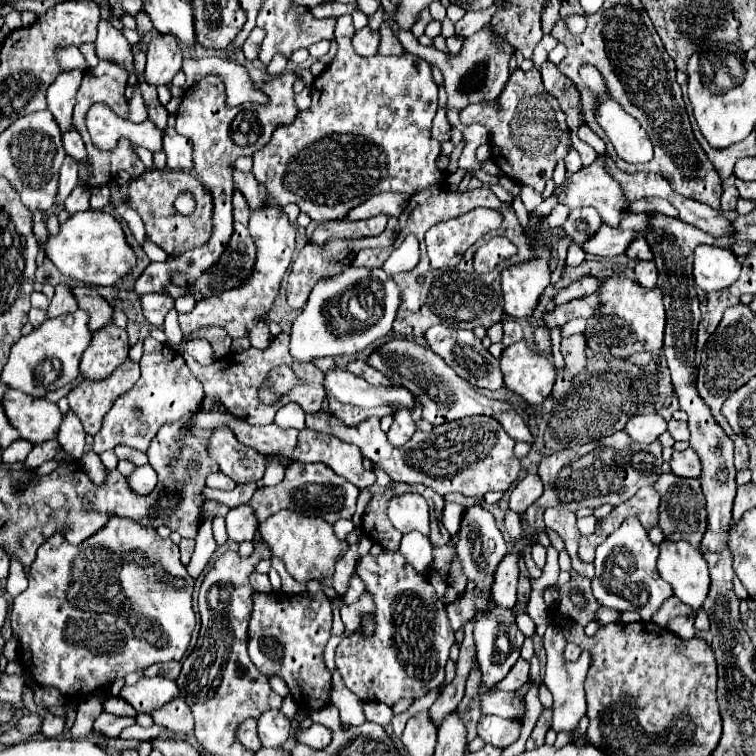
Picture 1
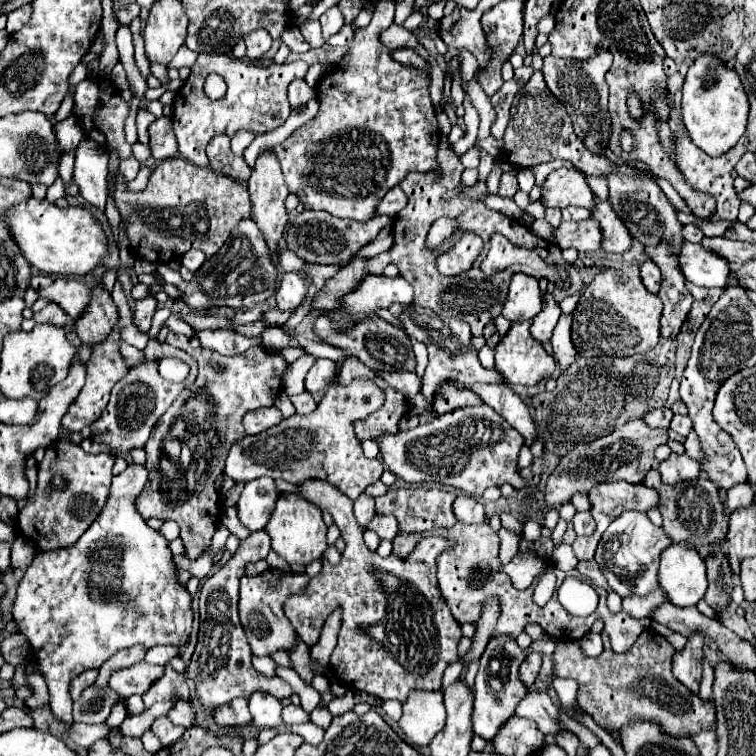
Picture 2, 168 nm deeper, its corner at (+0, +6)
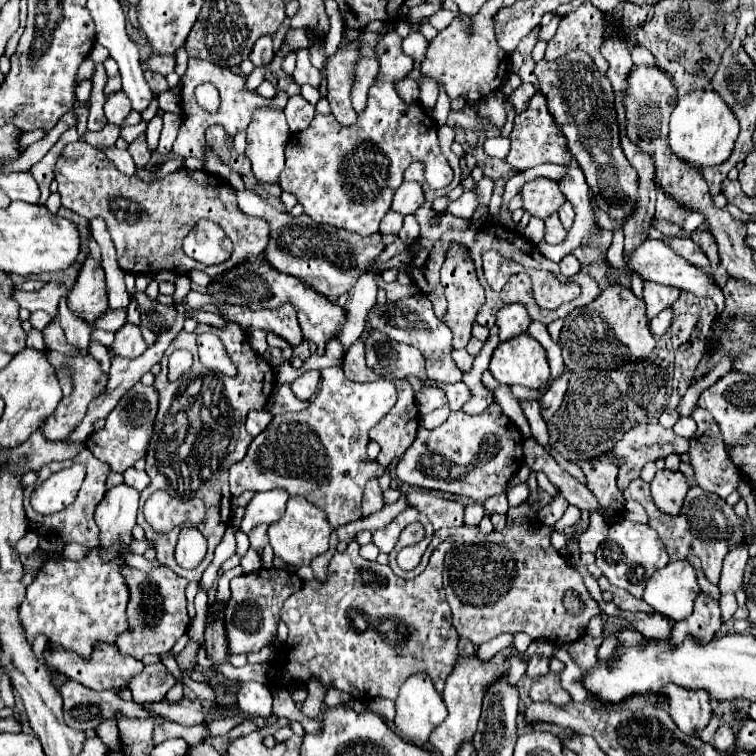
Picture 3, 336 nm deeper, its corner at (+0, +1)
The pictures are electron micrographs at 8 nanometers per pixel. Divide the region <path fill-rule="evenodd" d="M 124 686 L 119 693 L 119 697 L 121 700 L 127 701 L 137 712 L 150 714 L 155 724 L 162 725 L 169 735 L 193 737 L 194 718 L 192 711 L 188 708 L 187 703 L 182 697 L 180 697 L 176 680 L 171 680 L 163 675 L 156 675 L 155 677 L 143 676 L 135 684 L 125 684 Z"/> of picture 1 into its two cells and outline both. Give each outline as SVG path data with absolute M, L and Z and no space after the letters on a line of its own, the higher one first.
M163 675L143 676L135 684L125 684L124 686L119 693L120 699L127 701L139 713L151 714L154 709L160 709L168 701L180 697L176 680L171 680Z
M182 697L168 701L160 709L154 709L151 717L156 725L162 725L169 735L183 735L193 737L194 718L192 711Z

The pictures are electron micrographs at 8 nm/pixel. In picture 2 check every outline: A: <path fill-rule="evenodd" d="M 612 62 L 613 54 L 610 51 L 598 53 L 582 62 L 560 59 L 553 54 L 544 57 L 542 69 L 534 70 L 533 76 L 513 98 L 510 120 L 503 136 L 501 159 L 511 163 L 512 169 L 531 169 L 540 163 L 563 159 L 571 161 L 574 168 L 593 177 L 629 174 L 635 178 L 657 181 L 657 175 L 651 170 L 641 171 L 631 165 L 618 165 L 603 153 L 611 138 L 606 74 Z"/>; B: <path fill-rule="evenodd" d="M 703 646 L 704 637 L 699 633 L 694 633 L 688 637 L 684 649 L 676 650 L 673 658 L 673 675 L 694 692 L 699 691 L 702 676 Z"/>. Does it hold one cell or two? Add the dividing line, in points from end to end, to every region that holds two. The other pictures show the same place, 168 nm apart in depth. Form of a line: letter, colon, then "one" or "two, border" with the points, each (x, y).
A: two, border (540, 70), (546, 87), (564, 106), (572, 122), (575, 134), (592, 151), (602, 153)
B: one

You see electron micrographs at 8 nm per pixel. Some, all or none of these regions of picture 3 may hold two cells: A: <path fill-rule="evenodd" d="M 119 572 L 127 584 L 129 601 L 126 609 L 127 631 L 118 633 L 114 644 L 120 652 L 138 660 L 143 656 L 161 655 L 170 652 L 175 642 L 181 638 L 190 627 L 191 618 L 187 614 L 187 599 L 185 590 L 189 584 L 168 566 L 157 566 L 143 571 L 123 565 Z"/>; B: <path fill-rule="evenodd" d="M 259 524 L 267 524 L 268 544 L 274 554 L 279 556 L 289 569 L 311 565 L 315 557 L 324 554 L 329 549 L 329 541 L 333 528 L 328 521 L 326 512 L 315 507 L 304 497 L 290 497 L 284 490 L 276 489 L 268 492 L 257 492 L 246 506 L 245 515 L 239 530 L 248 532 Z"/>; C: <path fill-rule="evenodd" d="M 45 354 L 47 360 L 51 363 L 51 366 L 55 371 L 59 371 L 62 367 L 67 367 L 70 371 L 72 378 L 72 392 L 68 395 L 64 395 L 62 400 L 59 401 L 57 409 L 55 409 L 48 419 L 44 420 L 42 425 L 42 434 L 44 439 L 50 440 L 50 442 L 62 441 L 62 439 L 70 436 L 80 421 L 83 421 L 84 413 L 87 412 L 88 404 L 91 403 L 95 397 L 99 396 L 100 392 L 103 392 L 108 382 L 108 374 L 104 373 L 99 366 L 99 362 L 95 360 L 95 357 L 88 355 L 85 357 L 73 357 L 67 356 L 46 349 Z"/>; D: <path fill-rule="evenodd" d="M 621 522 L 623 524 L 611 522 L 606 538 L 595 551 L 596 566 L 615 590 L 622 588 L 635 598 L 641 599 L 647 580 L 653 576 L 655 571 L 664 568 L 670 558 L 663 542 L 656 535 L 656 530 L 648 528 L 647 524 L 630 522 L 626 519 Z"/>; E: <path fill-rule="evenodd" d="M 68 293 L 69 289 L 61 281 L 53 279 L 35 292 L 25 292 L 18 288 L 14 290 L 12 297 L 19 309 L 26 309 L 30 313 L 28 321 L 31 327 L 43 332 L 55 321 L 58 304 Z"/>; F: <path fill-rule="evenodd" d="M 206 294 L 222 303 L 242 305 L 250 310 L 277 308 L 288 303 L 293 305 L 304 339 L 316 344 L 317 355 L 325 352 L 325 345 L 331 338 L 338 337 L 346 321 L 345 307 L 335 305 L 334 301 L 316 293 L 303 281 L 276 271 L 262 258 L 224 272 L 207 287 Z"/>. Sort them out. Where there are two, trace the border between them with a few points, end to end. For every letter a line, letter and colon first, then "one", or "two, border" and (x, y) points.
A: one
B: two, border (290, 497), (286, 501), (282, 514), (269, 525)
C: one
D: one
E: two, border (30, 313), (41, 309), (46, 311), (54, 320)
F: one

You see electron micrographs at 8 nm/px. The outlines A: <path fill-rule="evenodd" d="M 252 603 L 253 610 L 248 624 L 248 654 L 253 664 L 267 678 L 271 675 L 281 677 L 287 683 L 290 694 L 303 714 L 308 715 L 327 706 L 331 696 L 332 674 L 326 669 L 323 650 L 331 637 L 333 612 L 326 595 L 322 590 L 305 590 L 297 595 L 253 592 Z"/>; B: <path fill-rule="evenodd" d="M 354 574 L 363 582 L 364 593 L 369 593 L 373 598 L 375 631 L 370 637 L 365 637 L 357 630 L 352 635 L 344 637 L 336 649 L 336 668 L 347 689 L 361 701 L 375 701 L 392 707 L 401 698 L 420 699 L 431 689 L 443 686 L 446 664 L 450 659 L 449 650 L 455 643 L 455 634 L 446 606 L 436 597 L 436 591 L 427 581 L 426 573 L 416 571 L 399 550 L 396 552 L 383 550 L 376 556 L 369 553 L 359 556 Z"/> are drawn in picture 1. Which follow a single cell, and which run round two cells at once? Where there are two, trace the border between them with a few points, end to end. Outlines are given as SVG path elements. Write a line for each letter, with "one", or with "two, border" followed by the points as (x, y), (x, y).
A: one
B: one

